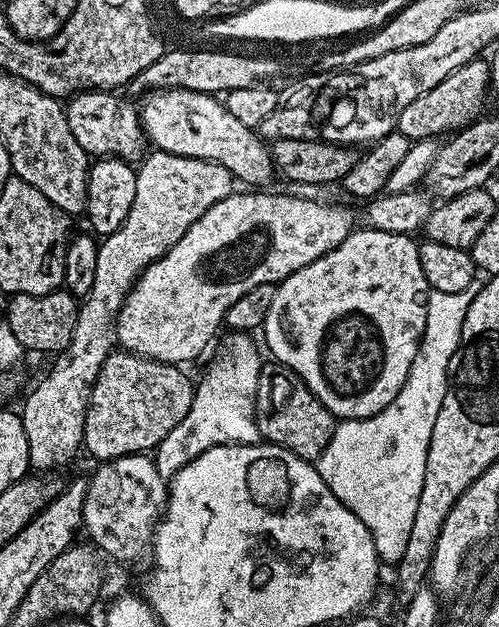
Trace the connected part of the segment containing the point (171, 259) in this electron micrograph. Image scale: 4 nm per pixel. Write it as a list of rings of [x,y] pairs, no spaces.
[[[233,192],[225,200],[213,204],[213,208],[209,208],[209,212],[205,212],[205,216],[201,216],[201,220],[194,222],[189,228],[189,232],[185,232],[185,236],[181,236],[181,240],[177,240],[177,244],[173,244],[173,248],[169,248],[169,252],[165,252],[163,258],[158,258],[156,262],[149,264],[149,268],[145,268],[145,272],[135,282],[134,288],[127,294],[127,299],[123,302],[122,308],[119,309],[119,316],[115,320],[115,336],[118,345],[126,353],[139,354],[142,358],[155,358],[158,362],[170,362],[172,364],[184,364],[183,362],[193,361],[214,340],[215,333],[217,333],[217,338],[221,327],[224,325],[229,308],[233,304],[237,304],[237,300],[241,300],[241,296],[245,296],[245,292],[249,292],[249,288],[257,288],[257,284],[265,284],[266,282],[272,284],[282,282],[293,272],[313,264],[313,260],[325,257],[333,248],[340,246],[357,226],[354,209],[351,206],[331,206],[329,203],[315,203],[313,200],[301,199],[299,196],[291,195],[288,192],[282,192],[282,194],[267,194],[271,192],[247,193],[251,194]]]

